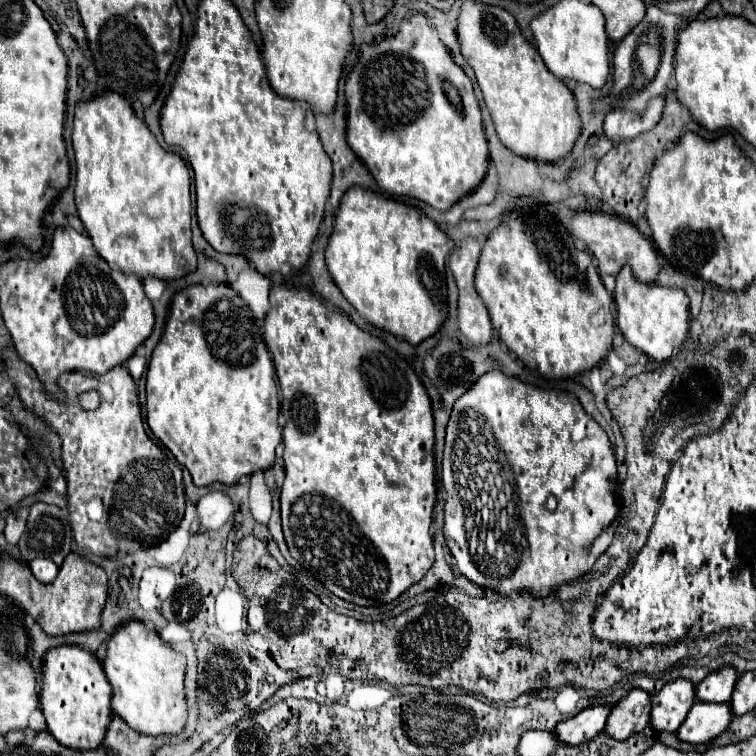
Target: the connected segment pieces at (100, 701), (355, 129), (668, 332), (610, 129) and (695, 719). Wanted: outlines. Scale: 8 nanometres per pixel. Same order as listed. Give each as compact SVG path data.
M60 645L48 651L42 667L40 707L48 723L48 731L62 745L72 749L96 749L106 735L112 719L110 683L96 655L76 645Z
M414 13L410 17L406 17L400 23L400 29L396 35L392 37L384 37L382 41L376 43L362 43L360 51L358 51L358 59L346 79L346 119L348 119L348 145L352 147L352 151L362 159L362 163L368 167L368 171L372 173L372 177L376 179L376 183L390 195L406 195L406 197L414 197L420 199L428 205L432 205L438 211L448 211L460 197L464 197L466 193L474 191L478 187L478 183L482 181L482 177L486 175L488 169L488 143L484 137L484 127L482 127L482 117L480 117L480 107L478 107L478 99L474 95L474 87L472 81L468 79L468 75L462 71L462 67L458 67L448 49L442 45L442 41L438 39L436 29L432 27L432 23L426 19L426 15L422 13Z
M622 267L620 275L616 277L616 291L614 291L616 311L618 311L618 329L624 339L646 353L654 361L666 361L674 355L674 351L686 341L688 337L688 295L680 289L662 287L658 283L644 285L638 279L632 279L632 269Z
M658 97L648 105L648 111L642 115L634 115L634 113L628 115L620 109L608 113L604 119L604 135L612 143L624 143L634 139L636 135L652 129L660 121L662 105L664 105L664 97Z
M696 701L686 721L678 729L678 737L686 743L706 745L724 733L734 719L728 703L700 703Z

